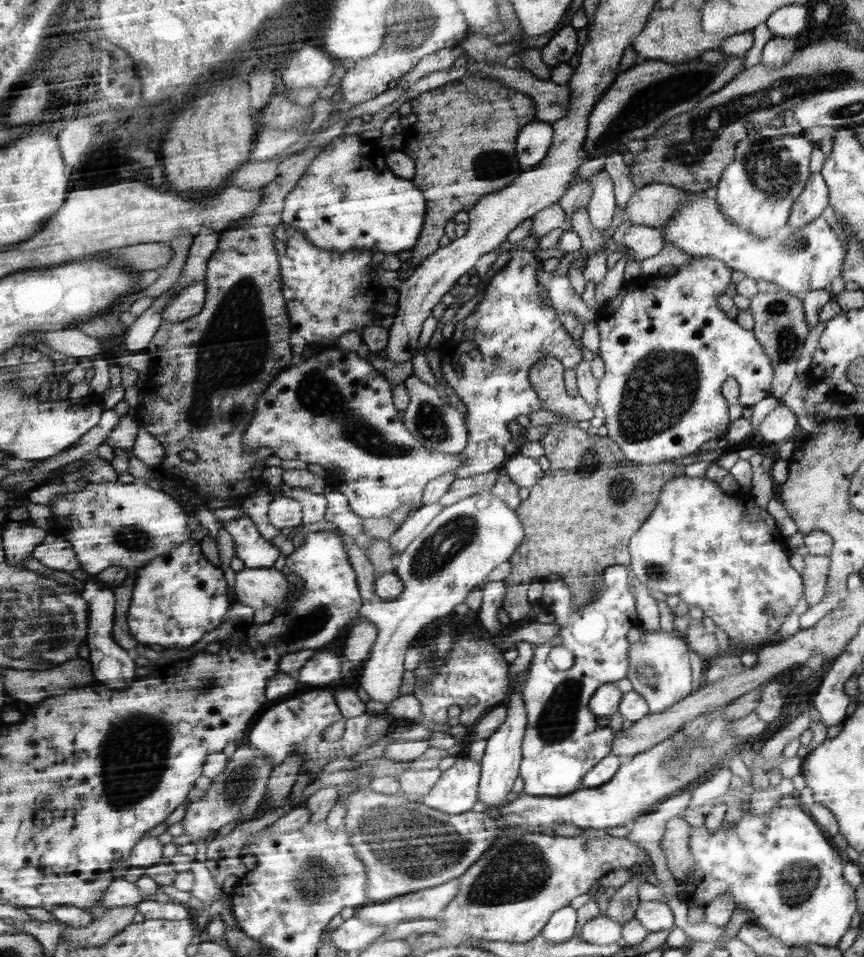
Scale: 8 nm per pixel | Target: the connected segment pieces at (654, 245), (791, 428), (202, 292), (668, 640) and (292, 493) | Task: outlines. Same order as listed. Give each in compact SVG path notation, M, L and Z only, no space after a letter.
M632 225L624 234L624 246L631 250L636 262L652 258L662 251L665 242L660 229Z
M780 401L780 405L766 415L758 430L764 440L775 443L788 441L796 432L796 428L799 428L799 424L796 424L794 411Z
M195 280L192 284L175 290L175 296L160 311L162 322L183 322L200 315L200 312L205 309L207 294L208 289L205 287L205 281L202 280Z
M646 631L640 640L630 648L629 680L636 692L644 698L649 706L649 713L660 714L666 708L678 704L680 700L688 698L694 692L692 684L692 670L688 658L688 646L685 637L680 633L664 633L664 631Z
M284 483L277 487L277 492L300 502L300 505L302 505L302 523L304 525L317 523L325 519L328 502L323 493L314 494L305 491L303 488L292 488L292 486Z

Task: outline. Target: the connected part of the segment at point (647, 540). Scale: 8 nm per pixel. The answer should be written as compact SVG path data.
M686 475L673 478L661 490L660 502L654 508L653 514L642 523L640 530L633 536L632 542L629 543L629 552L632 554L632 571L638 577L640 582L643 582L648 588L655 591L660 591L664 594L678 594L682 601L690 606L699 606L703 613L709 619L712 619L730 638L734 649L742 651L749 650L751 646L765 646L772 643L772 634L779 632L781 624L786 620L788 614L792 614L792 610L801 600L804 595L804 577L798 571L797 566L792 568L788 562L788 552L784 546L784 536L778 532L778 526L774 522L774 518L762 510L755 500L746 500L740 502L734 496L728 496L722 492L722 488L704 477L688 477Z

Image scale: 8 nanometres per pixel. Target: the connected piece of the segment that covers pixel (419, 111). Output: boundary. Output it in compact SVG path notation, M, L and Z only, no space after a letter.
M480 72L465 74L457 81L422 92L411 99L410 104L417 120L410 125L400 150L415 160L415 176L411 180L425 194L428 212L421 237L416 247L410 250L414 253L410 262L402 262L400 269L405 271L414 271L421 266L421 262L438 251L440 239L445 236L446 223L454 219L458 212L470 211L482 197L502 191L517 179L522 171L517 159L517 136L522 127L536 120L536 106L526 93L515 91L491 76L481 76Z

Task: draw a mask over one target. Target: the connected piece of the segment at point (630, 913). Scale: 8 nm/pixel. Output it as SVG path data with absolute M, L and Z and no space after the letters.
M631 877L623 886L617 888L609 901L605 914L622 924L634 919L635 908L639 907L640 902L638 886L639 880Z

